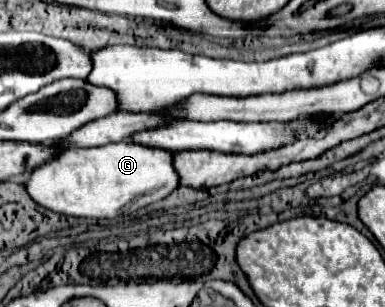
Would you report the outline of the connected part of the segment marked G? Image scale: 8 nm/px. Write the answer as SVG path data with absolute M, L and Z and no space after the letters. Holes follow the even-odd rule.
M121 141L103 147L69 149L57 159L37 167L25 181L25 187L29 189L33 201L61 215L95 219L131 215L141 207L165 199L179 185L179 177L173 169L175 153L147 147L149 145L137 145L135 141ZM93 183L103 185L93 189Z

